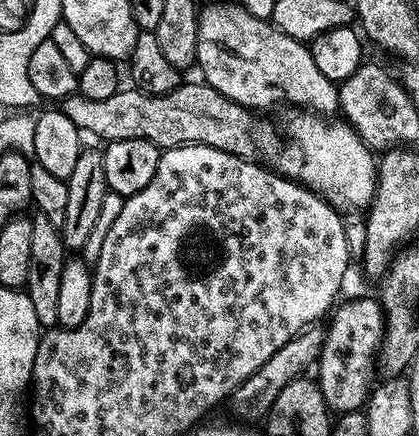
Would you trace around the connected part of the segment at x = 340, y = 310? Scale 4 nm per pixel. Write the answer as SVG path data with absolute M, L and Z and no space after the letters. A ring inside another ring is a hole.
M358 297L355 301L344 301L329 314L324 347L316 362L318 386L324 395L327 407L335 414L347 413L353 409L362 409L365 406L370 390L376 381L376 376L374 377L376 358L378 350L382 347L382 337L386 334L386 315L382 311L381 300L374 298L373 301L370 297Z

